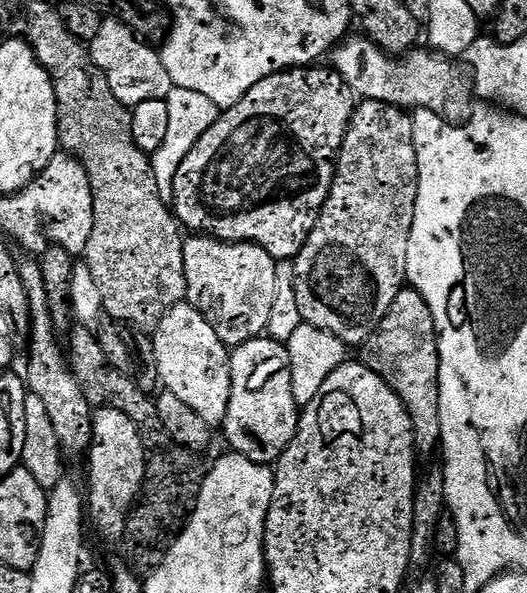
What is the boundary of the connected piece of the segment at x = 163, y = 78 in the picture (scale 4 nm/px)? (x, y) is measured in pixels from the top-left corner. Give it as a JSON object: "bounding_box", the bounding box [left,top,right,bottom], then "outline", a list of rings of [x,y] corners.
{"bounding_box":[89,18,171,109],"outline":[[[104,18],[101,33],[89,44],[89,58],[96,71],[107,80],[109,89],[120,103],[134,109],[141,101],[166,99],[170,93],[171,78],[165,73],[160,52],[148,45],[120,19]]]}

